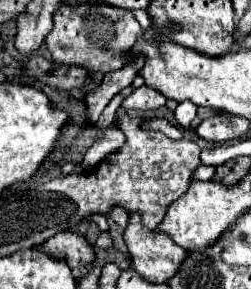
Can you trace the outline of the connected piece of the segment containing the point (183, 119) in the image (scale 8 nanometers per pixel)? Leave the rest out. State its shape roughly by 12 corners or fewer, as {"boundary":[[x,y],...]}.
{"boundary":[[191,101],[179,103],[175,119],[181,127],[189,127],[195,119],[197,105]]}

